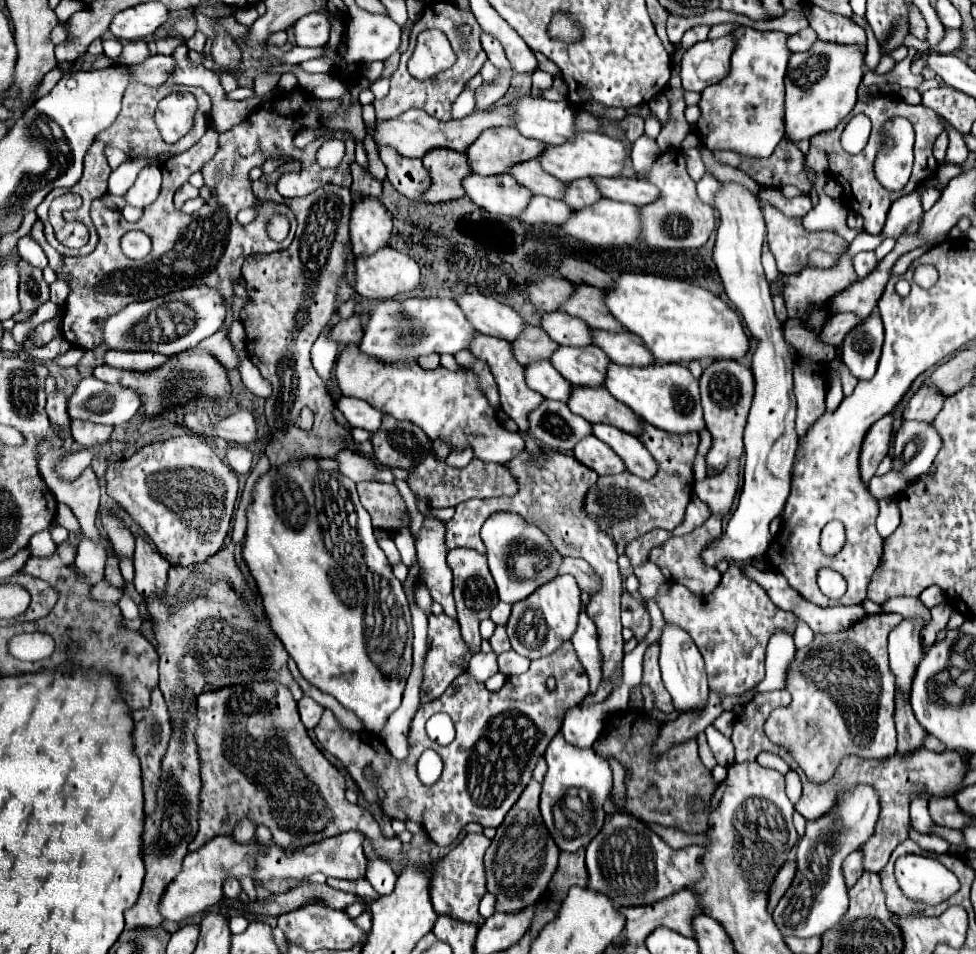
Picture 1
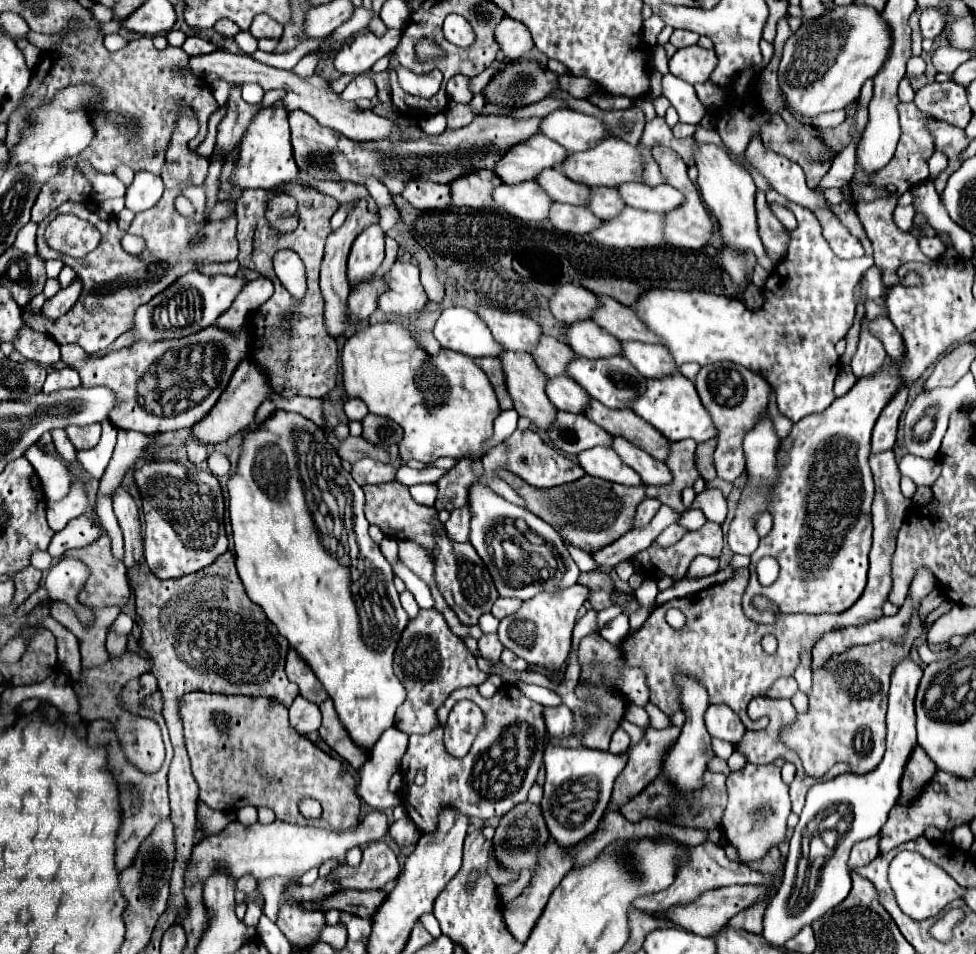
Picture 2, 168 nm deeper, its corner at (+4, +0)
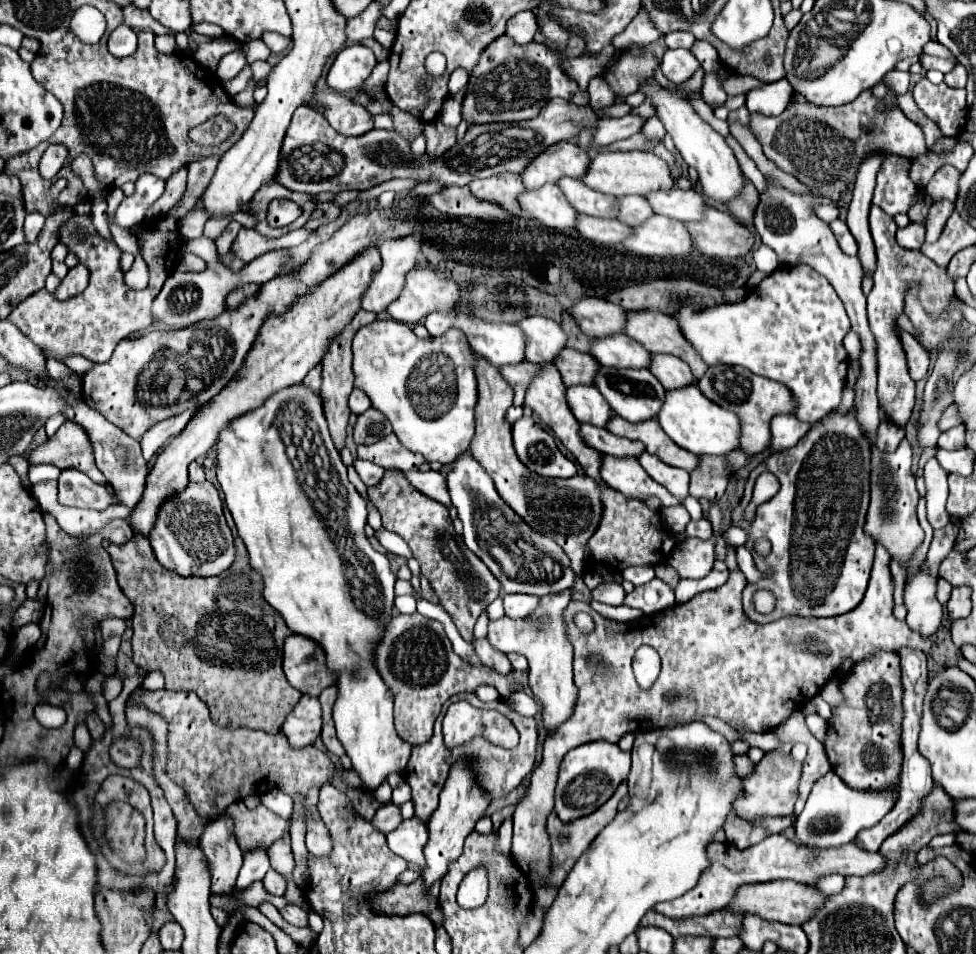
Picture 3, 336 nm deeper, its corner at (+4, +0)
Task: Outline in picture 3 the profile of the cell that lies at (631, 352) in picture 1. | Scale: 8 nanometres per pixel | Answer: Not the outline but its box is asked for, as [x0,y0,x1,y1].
[650,354,698,390]

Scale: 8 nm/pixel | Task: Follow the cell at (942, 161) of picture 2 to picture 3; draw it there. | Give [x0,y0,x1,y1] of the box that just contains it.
[926,166,960,202]

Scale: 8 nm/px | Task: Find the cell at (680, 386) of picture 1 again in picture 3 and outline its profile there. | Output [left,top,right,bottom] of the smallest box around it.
[658,386,740,456]

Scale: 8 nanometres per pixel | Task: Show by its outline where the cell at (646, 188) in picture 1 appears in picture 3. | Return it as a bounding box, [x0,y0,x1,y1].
[646,190,706,222]

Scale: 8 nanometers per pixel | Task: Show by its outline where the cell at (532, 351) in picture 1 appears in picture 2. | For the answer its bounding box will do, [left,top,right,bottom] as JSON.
[530,334,574,378]

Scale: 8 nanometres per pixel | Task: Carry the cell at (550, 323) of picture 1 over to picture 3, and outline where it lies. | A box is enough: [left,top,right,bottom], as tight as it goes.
[590,334,652,368]

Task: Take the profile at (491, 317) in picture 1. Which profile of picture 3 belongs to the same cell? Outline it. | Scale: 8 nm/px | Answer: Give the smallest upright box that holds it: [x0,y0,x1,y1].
[518,316,566,364]

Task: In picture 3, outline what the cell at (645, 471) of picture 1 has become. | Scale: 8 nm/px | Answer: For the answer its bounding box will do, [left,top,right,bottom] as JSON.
[638,452,690,502]

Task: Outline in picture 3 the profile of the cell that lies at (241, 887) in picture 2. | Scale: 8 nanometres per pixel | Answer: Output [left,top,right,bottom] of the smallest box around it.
[236,850,270,888]

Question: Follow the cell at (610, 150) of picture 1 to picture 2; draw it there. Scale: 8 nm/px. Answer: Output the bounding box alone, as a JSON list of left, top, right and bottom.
[558,138,642,188]

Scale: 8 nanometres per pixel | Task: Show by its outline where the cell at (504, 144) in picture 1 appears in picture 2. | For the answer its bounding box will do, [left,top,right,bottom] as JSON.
[494,134,568,184]

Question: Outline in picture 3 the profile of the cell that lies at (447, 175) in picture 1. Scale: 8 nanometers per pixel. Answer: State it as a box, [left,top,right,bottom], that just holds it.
[470,174,526,216]

